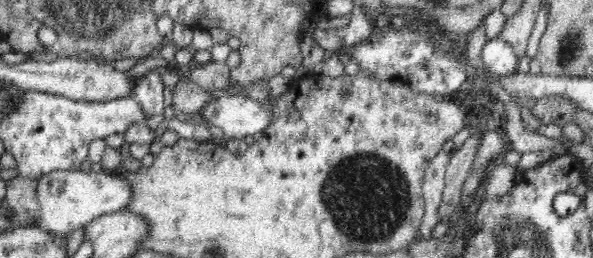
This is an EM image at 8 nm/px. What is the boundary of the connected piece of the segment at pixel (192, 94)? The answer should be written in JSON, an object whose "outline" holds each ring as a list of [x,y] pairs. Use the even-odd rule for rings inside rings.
{"outline":[[[182,77],[174,86],[171,105],[180,113],[198,113],[212,99],[206,90],[202,90],[194,81],[187,77]]]}

